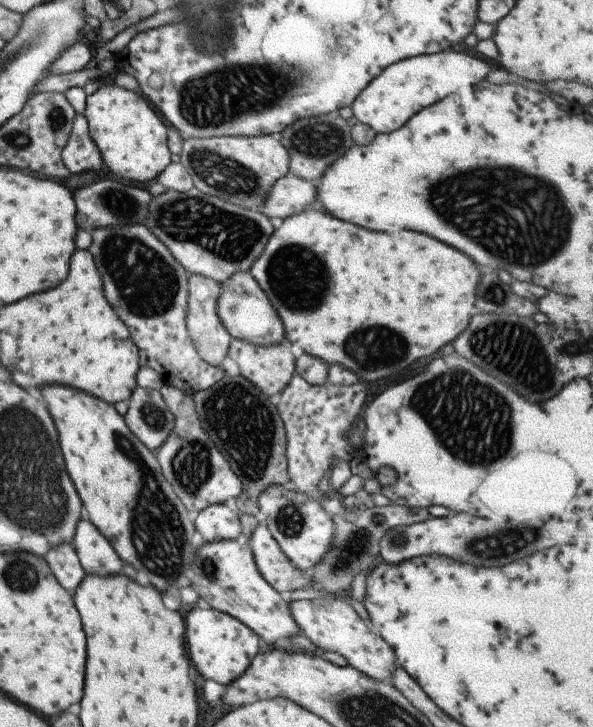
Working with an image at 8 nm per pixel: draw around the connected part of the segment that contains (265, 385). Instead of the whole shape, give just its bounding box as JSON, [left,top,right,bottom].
[226,337,295,396]

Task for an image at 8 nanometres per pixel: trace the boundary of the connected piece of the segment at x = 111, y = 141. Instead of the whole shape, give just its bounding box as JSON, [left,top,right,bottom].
[82,82,171,182]

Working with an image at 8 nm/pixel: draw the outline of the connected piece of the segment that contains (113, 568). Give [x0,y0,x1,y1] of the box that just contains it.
[70,520,122,575]

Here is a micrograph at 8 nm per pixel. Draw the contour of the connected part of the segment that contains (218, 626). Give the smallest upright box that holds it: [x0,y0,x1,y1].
[185,607,259,684]

